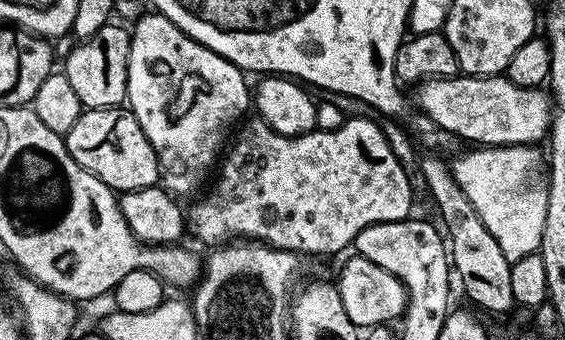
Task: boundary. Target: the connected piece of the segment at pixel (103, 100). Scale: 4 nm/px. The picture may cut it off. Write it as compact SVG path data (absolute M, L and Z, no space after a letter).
M117 22L104 24L91 39L83 39L70 51L66 59L64 74L68 85L80 97L83 108L117 107L127 102L128 53L130 52L130 31L117 27Z

